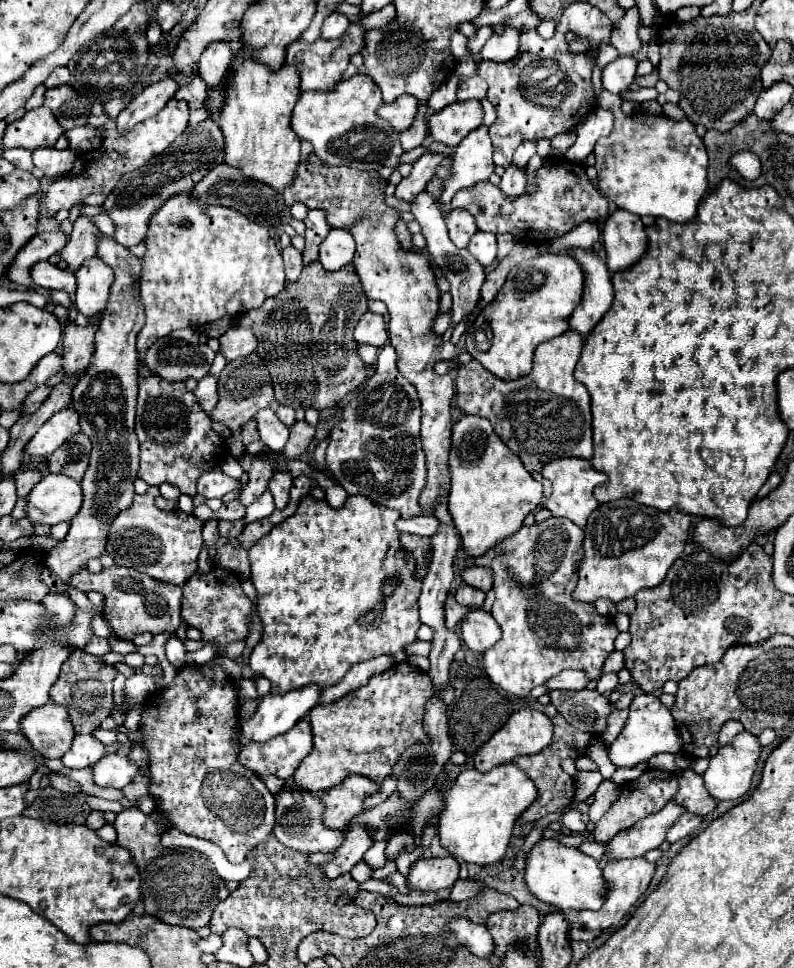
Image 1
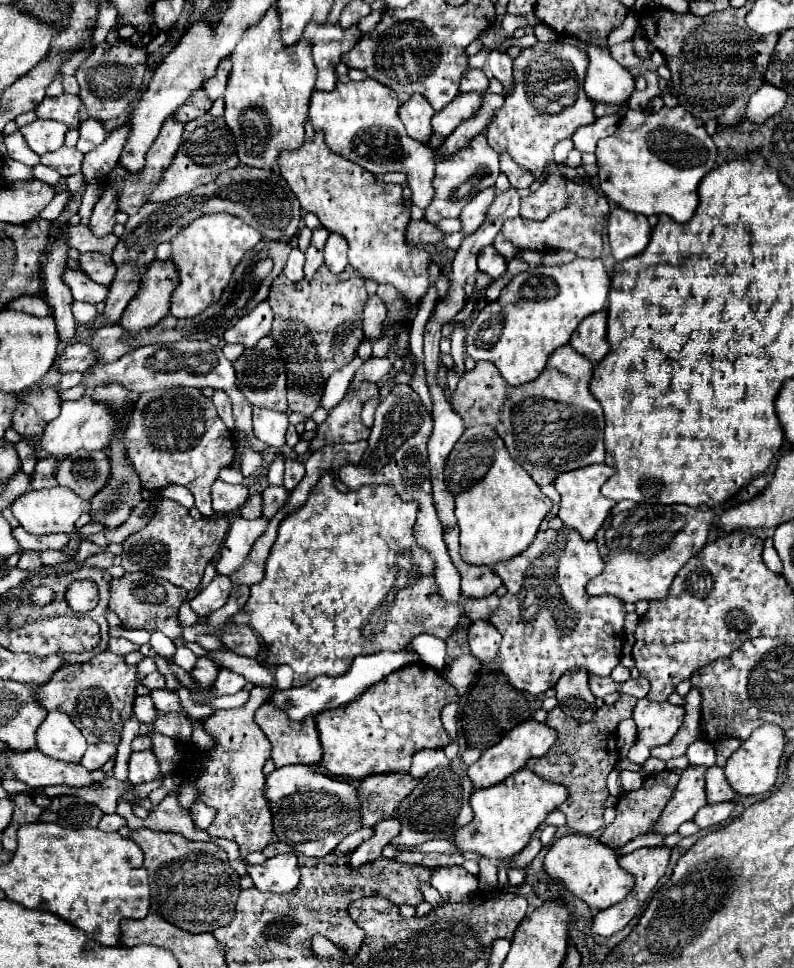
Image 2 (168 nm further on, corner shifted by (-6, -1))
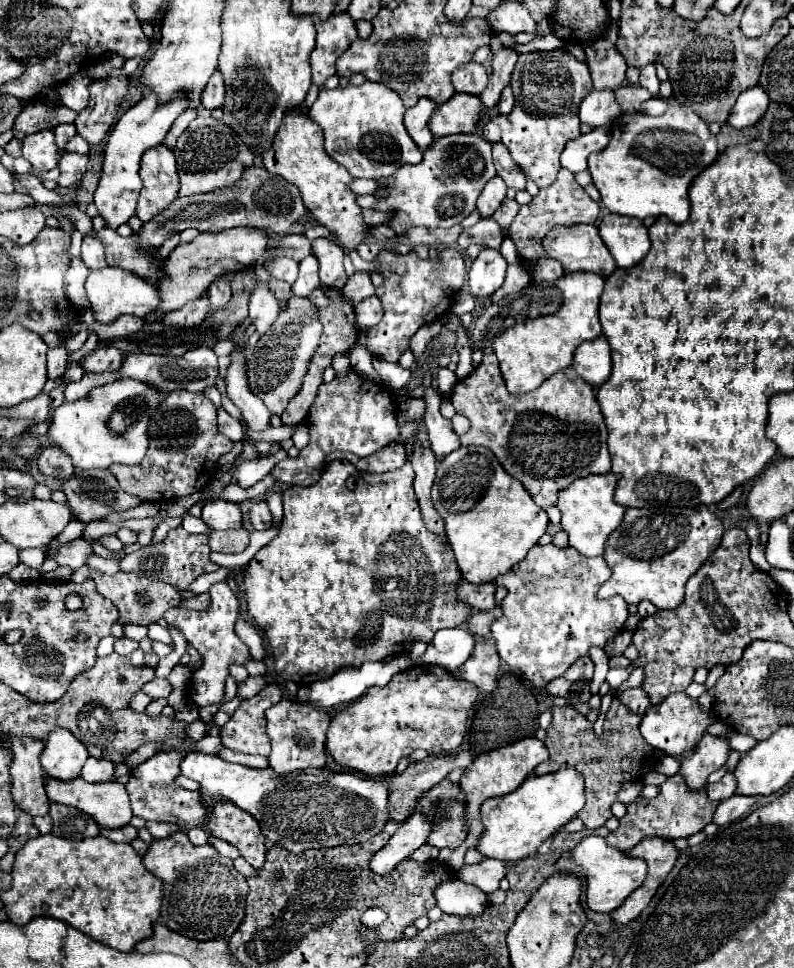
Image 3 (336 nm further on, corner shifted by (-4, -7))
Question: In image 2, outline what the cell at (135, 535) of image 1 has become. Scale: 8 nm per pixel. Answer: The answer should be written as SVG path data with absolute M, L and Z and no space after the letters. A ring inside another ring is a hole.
M165 499L163 509L157 511L151 523L123 541L121 565L127 573L141 571L147 575L163 577L191 591L199 587L207 563L221 549L227 527L229 527L227 519L221 519L221 517L217 517L215 521L195 521L191 519L189 511L183 505Z

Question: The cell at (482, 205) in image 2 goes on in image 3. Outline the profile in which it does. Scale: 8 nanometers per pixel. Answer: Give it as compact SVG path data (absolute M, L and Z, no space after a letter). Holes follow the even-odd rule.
M495 175L495 177L485 185L483 193L481 193L479 199L477 199L477 209L481 211L481 217L491 217L491 215L495 213L495 209L497 209L497 207L501 205L501 201L505 199L505 191L507 191L505 181Z

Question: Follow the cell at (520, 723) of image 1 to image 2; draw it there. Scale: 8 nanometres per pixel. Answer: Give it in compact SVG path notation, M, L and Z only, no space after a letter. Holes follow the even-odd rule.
M527 719L527 721L523 721L521 725L513 727L497 745L489 747L489 749L479 757L479 761L469 767L467 775L471 777L475 789L483 789L483 787L497 785L497 783L501 783L505 777L509 777L511 773L515 773L517 769L521 769L521 767L527 763L527 759L531 759L531 757L543 757L543 755L549 751L549 747L555 743L555 739L557 739L555 729L551 729L551 727L547 727L545 723L539 723L539 721L535 721L535 719Z

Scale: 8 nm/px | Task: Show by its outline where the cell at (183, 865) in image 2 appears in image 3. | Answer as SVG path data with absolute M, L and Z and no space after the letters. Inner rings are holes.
M185 833L169 839L157 839L143 857L145 867L165 881L161 923L169 929L197 941L229 939L245 917L245 899L249 893L247 879L239 875L233 861L219 855L213 845L191 845Z

